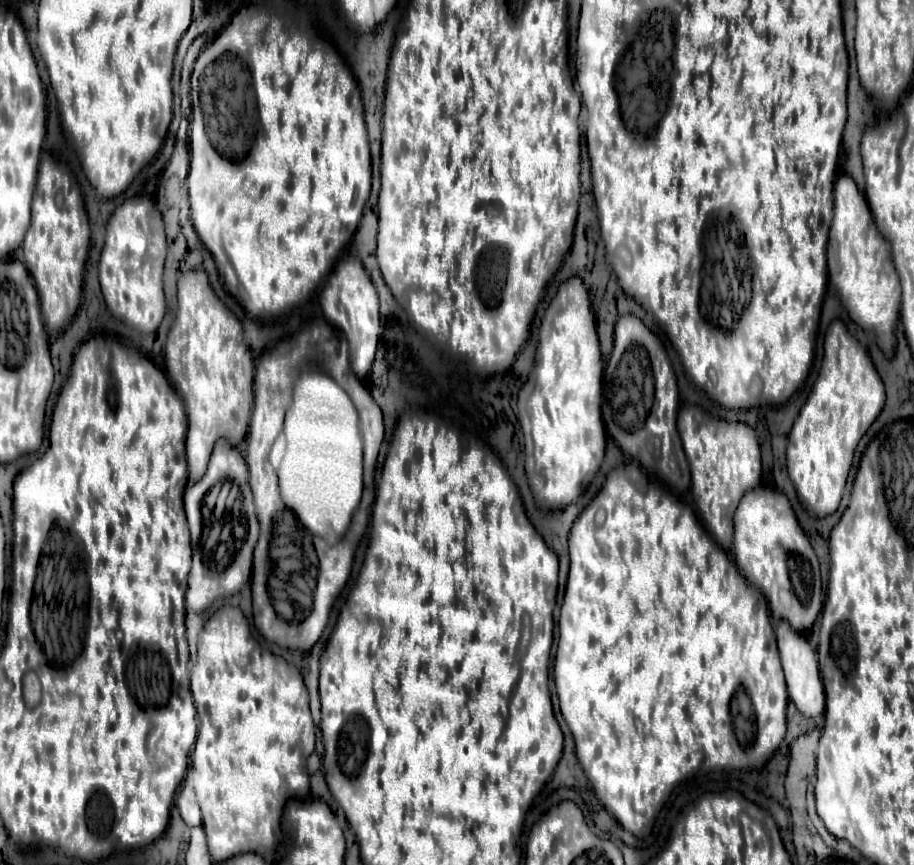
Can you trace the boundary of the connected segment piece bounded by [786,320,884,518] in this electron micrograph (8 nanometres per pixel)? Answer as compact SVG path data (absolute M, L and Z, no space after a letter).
M834 320L826 332L824 338L824 360L820 374L816 378L816 384L802 406L792 432L788 436L788 452L786 452L786 470L788 476L796 488L798 500L816 518L824 518L828 514L834 514L840 506L846 478L850 474L854 450L860 442L860 438L866 434L866 430L872 426L872 422L878 418L880 410L884 406L884 384L868 356L868 352L856 342L856 338L846 330L846 326L840 320Z

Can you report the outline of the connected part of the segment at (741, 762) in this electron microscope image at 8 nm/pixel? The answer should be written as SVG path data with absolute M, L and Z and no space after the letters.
M626 464L622 468L616 468L614 472L608 474L602 490L598 492L598 496L584 508L584 512L576 518L574 526L572 526L572 532L570 532L570 574L568 574L566 584L566 596L564 596L564 604L562 604L562 610L560 610L560 620L558 620L558 632L560 632L560 638L558 638L558 650L556 650L556 662L554 662L554 682L556 682L556 692L558 692L558 700L560 700L560 712L574 736L574 742L576 742L576 758L594 790L594 794L598 796L600 804L616 818L616 822L626 828L628 832L632 832L636 838L646 838L650 832L652 832L652 826L654 826L654 818L658 814L658 810L662 808L662 804L668 800L668 796L672 794L672 790L690 774L690 772L696 772L702 764L708 768L709 773L715 770L758 770L762 768L770 758L772 754L780 748L782 740L784 740L784 734L786 734L786 706L788 706L788 692L784 688L784 674L780 672L780 658L776 656L776 636L774 636L774 630L772 630L772 624L770 624L770 614L768 614L768 604L764 600L764 596L760 596L760 592L756 592L756 588L752 588L744 576L740 576L740 572L736 572L736 566L726 558L726 554L722 552L722 548L708 536L708 532L704 532L704 526L698 522L698 516L696 512L692 510L692 506L686 506L686 504L680 504L678 500L674 500L672 494L668 492L662 492L654 480L650 480L638 464Z

